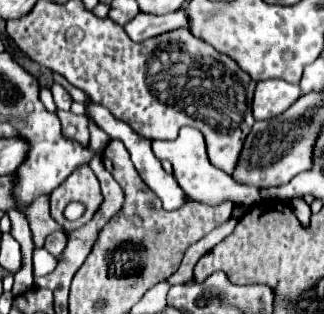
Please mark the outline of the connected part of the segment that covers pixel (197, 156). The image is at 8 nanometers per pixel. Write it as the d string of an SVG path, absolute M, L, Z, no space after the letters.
M184 126L180 130L180 136L172 142L152 142L152 150L160 160L170 160L174 166L174 176L180 184L180 188L192 196L194 200L200 200L204 204L220 204L222 200L232 200L232 202L242 202L246 206L252 206L256 202L260 202L260 194L256 186L246 186L246 184L238 184L232 176L228 176L226 172L220 172L216 166L210 164L208 160L208 152L206 152L206 142L200 130L192 128L192 126Z

